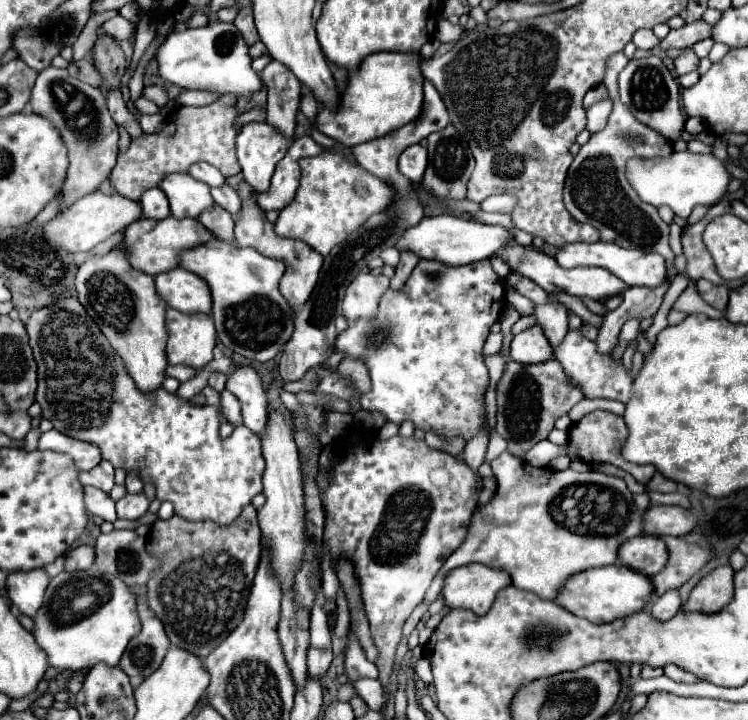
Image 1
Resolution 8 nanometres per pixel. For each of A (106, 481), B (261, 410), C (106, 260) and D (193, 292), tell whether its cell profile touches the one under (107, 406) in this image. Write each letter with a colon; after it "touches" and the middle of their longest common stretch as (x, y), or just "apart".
A: touches (109, 462)
B: touches (252, 431)
C: touches (114, 349)
D: apart

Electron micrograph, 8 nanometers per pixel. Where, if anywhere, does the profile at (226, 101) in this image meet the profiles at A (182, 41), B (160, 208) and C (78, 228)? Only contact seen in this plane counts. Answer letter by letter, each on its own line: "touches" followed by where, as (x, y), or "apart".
A: touches (230, 94)
B: touches (148, 189)
C: touches (127, 197)

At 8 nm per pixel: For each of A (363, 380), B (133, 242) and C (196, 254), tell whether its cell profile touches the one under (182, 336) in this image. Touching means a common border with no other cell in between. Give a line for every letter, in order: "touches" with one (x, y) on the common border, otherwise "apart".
A: apart
B: apart
C: touches (214, 328)

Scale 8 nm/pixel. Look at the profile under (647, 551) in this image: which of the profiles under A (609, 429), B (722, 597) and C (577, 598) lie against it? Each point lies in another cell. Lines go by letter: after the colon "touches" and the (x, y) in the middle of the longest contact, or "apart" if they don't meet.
A: apart
B: apart
C: touches (635, 570)

